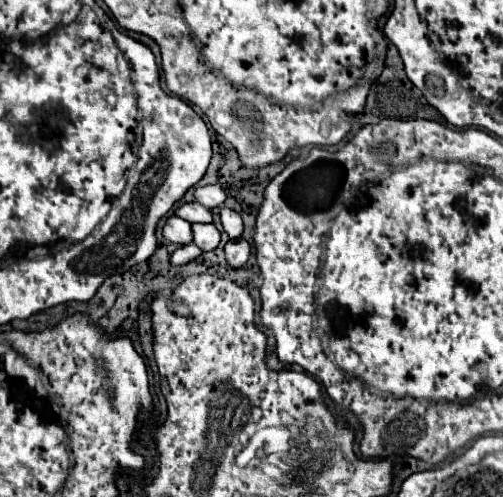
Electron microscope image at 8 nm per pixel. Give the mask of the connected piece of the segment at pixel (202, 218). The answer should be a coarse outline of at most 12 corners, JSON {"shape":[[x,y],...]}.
{"shape":[[184,203],[176,215],[188,223],[212,223],[212,213],[200,203]]}

